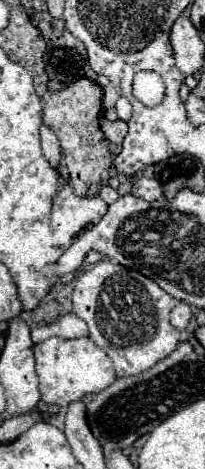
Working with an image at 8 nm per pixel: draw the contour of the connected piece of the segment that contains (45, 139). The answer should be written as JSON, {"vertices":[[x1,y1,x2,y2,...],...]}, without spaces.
{"vertices":[[46,125,40,127,40,137,42,137,42,153,48,159,48,163,56,169,58,163,60,163,60,143,58,143,58,137]]}

